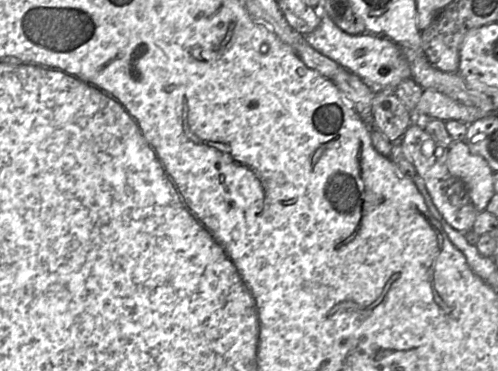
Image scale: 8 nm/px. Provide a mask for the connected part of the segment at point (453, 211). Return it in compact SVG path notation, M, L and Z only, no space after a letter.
M411 124L399 141L406 159L414 165L416 174L424 181L433 204L442 218L455 230L466 233L472 230L478 211L471 202L464 183L453 176L447 167L448 148L438 143L421 125Z

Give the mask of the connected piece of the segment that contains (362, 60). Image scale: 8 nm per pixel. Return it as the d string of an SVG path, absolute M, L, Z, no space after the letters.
M322 14L319 26L304 36L319 53L348 69L374 88L394 89L401 81L411 78L409 64L400 46L383 36L375 36L367 32L349 35L339 29L327 15Z

